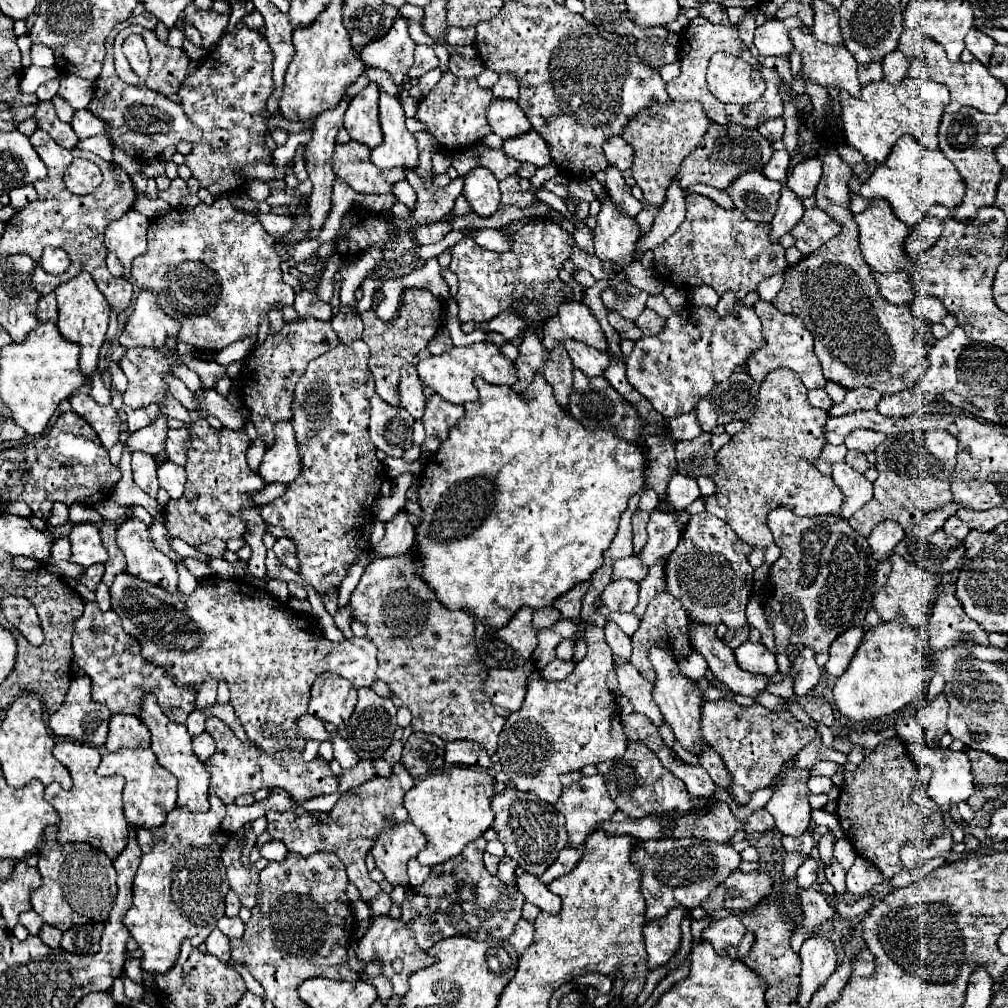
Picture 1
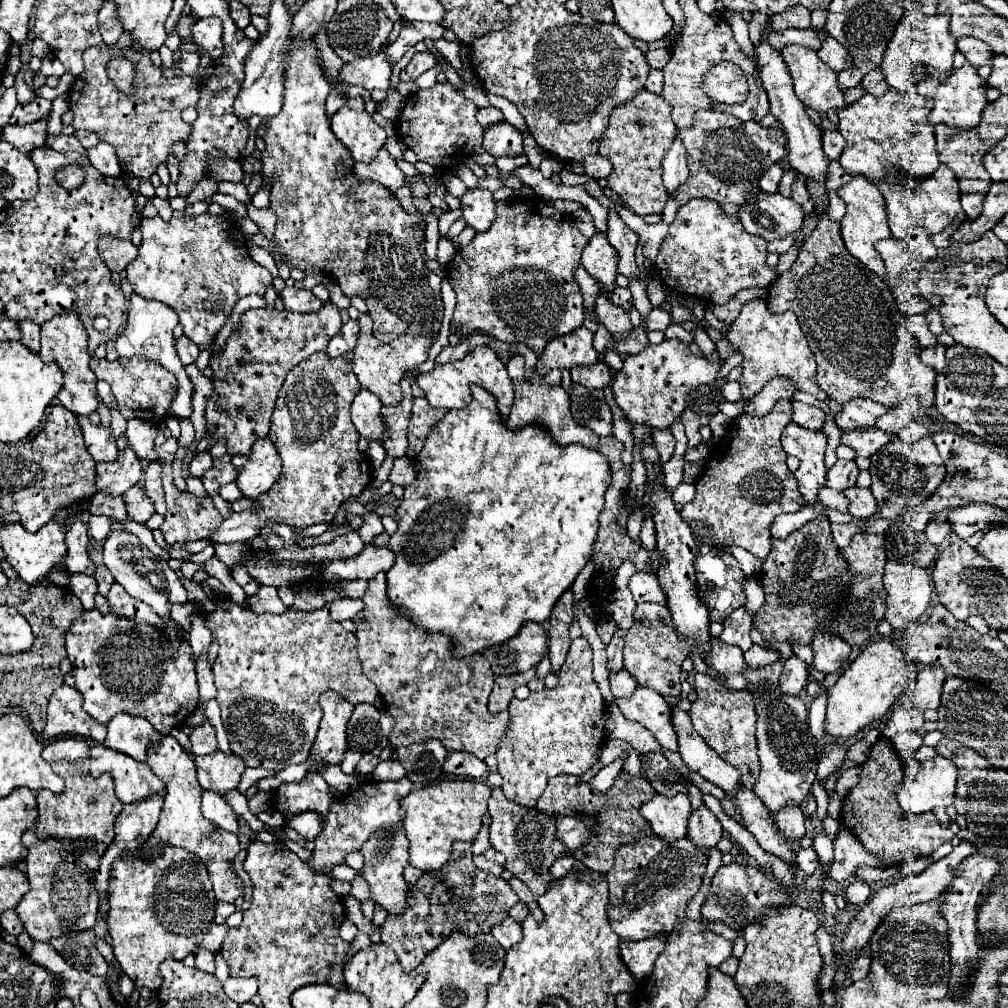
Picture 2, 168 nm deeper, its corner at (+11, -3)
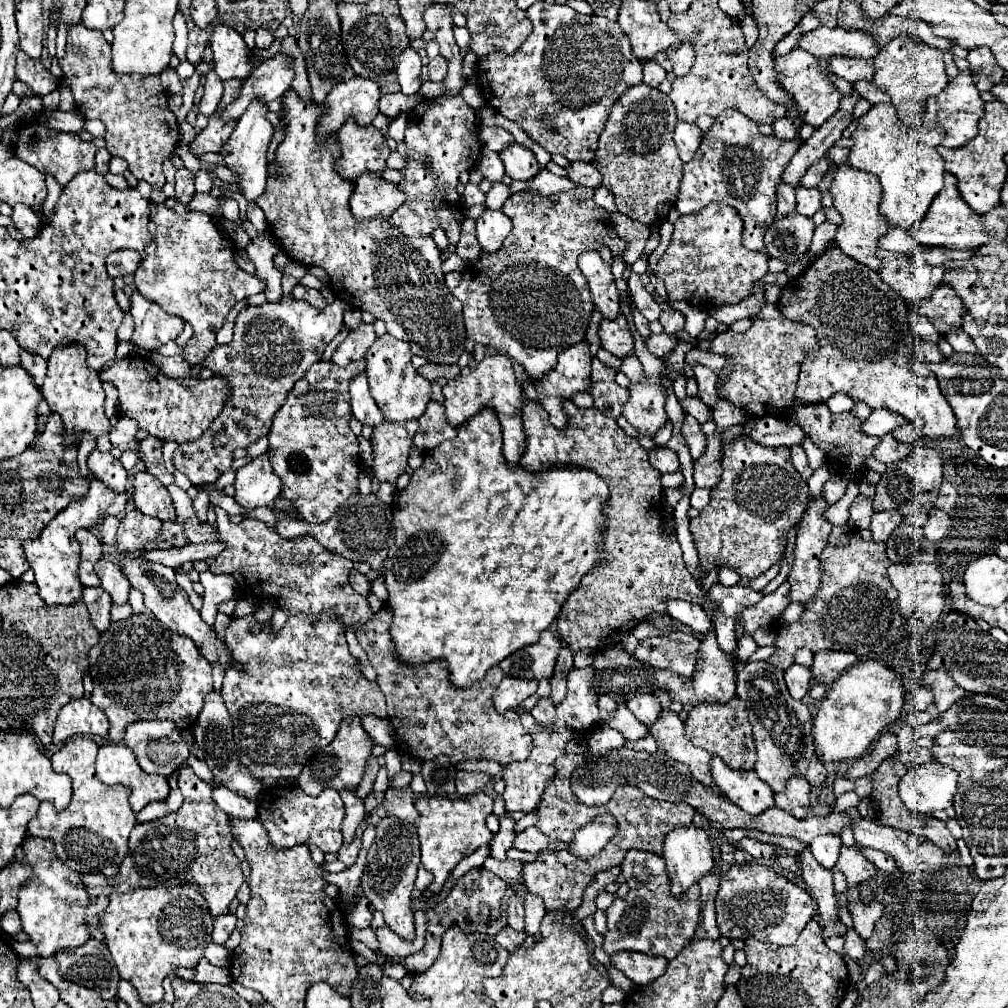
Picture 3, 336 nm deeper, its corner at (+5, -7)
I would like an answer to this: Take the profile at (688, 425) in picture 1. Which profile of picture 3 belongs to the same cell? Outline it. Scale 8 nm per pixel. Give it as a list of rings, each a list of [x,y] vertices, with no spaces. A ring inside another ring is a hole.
[[[655,448],[651,454],[649,454],[649,462],[651,466],[655,466],[661,474],[665,472],[677,472],[679,470],[679,460],[677,460],[677,454],[669,448]]]

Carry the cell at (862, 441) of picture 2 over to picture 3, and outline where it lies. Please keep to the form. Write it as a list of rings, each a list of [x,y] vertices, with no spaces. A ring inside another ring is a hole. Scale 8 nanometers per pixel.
[[[887,434],[887,436],[881,438],[881,442],[877,444],[877,448],[873,450],[873,458],[877,458],[879,462],[891,466],[895,462],[901,462],[907,454],[911,454],[911,450],[913,448],[909,444],[901,444],[891,434]]]

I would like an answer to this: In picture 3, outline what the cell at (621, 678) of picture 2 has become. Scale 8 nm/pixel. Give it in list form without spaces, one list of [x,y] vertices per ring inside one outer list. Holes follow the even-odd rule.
[[[639,694],[639,696],[633,696],[629,702],[627,702],[627,708],[631,710],[631,714],[643,722],[645,726],[651,726],[655,724],[655,720],[659,718],[661,714],[661,702],[657,696],[653,694]]]

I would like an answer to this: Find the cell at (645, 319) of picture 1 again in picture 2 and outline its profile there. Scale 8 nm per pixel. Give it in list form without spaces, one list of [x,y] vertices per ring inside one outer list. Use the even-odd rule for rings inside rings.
[[[657,308],[657,310],[651,310],[649,316],[645,316],[641,320],[639,328],[645,328],[647,332],[651,332],[651,330],[665,330],[669,324],[671,324],[671,314]]]

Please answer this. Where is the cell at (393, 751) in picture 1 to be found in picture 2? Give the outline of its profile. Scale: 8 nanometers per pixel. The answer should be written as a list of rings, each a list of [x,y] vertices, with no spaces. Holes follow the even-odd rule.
[[[363,754],[363,758],[361,758],[361,760],[359,760],[359,764],[357,764],[357,772],[361,772],[361,774],[371,774],[371,772],[373,772],[373,768],[375,768],[379,762],[381,762],[381,758],[379,758],[379,756]]]

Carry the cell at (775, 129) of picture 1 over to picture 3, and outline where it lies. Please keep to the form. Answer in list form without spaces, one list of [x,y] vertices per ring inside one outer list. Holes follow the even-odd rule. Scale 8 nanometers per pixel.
[[[785,116],[785,118],[777,120],[777,122],[773,122],[773,134],[777,138],[783,138],[783,140],[793,140],[793,138],[797,138],[797,126],[795,126],[795,122],[791,118]]]

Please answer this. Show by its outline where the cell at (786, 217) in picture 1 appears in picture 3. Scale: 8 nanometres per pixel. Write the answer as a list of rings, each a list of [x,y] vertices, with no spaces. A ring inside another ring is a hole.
[[[827,158],[819,160],[817,164],[813,164],[813,166],[807,170],[807,174],[805,174],[803,180],[801,180],[801,186],[805,186],[805,188],[815,188],[815,186],[823,180],[823,176],[827,174],[827,170],[829,170],[829,160],[827,160]]]

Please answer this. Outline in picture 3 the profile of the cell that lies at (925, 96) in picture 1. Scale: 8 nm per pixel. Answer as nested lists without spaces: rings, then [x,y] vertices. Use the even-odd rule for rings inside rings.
[[[875,104],[865,116],[859,118],[857,130],[851,138],[855,142],[849,150],[851,166],[875,174],[883,186],[879,212],[887,218],[891,228],[915,228],[925,218],[929,204],[943,188],[945,168],[943,156],[937,152],[937,146],[943,140],[943,130],[929,126],[907,126],[899,122],[891,104]]]

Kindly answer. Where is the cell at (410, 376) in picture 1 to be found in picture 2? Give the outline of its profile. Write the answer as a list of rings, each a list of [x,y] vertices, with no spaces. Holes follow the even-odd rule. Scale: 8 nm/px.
[[[401,380],[403,400],[397,406],[385,406],[381,410],[383,418],[387,420],[387,438],[383,440],[383,446],[393,456],[405,456],[407,450],[407,426],[413,406],[413,394],[409,384],[409,380]]]

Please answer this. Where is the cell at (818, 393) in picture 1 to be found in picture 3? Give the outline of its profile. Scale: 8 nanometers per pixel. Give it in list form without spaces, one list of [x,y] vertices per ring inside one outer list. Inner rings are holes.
[[[817,402],[817,404],[807,404],[807,406],[795,406],[791,412],[791,420],[797,422],[805,434],[813,440],[815,446],[819,446],[825,454],[827,454],[827,464],[833,466],[833,470],[837,474],[849,474],[853,476],[857,482],[863,482],[863,476],[867,472],[865,468],[865,460],[871,456],[873,448],[879,444],[879,438],[875,436],[867,436],[861,432],[861,424],[863,420],[859,420],[857,416],[853,416],[851,412],[843,412],[843,414],[833,414],[825,402]]]

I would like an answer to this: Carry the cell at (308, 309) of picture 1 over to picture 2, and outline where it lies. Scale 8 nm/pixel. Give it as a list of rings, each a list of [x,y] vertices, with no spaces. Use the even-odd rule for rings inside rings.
[[[285,286],[281,290],[281,298],[283,298],[283,304],[285,304],[287,312],[305,314],[305,312],[317,312],[323,306],[323,302],[319,298],[315,298],[311,290],[295,288],[295,286]]]

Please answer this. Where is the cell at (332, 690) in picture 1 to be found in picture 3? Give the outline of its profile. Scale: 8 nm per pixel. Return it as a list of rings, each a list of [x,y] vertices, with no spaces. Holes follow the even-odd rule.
[[[357,716],[345,718],[335,740],[327,748],[321,750],[321,756],[317,756],[309,764],[305,764],[305,768],[301,770],[299,788],[311,796],[321,794],[321,790],[325,790],[325,788],[355,790],[359,786],[359,782],[363,780],[365,764],[367,764],[367,758],[371,756],[371,748],[373,748],[373,742],[371,742],[371,738],[367,738],[367,734],[361,726],[361,718],[357,718]]]

